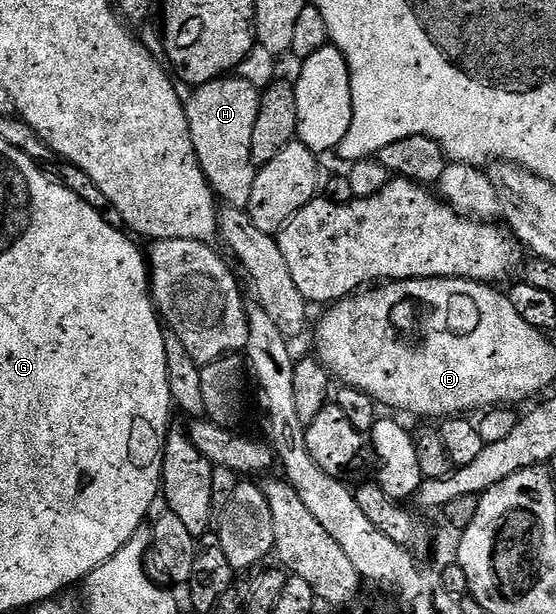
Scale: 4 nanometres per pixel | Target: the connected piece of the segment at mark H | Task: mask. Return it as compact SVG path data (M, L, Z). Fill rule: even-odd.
M239 76L213 78L185 99L190 139L210 189L227 207L250 205L256 167L252 160L252 128L258 115L260 90Z

